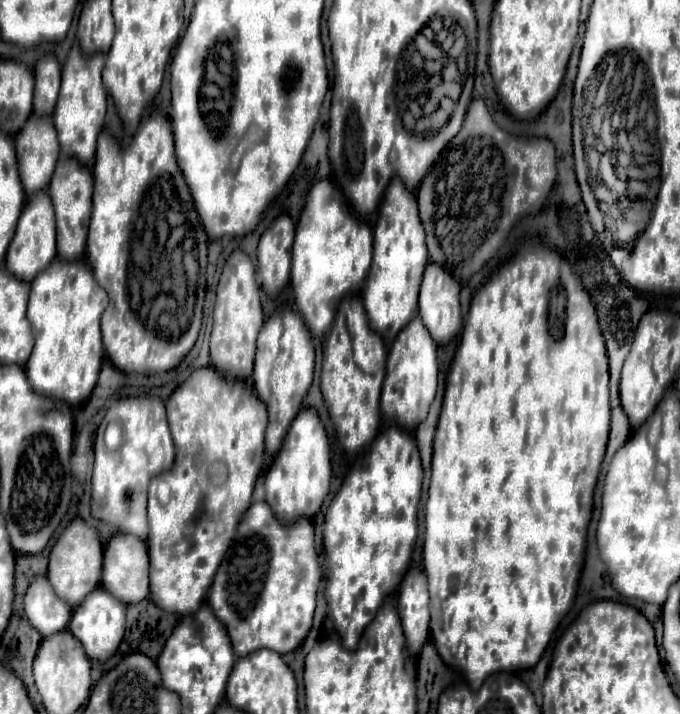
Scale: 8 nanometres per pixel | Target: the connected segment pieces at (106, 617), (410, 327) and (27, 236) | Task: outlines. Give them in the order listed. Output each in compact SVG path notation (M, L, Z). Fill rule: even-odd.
M98 586L72 612L72 620L70 620L68 628L84 644L88 658L104 662L116 652L116 648L122 642L124 628L126 628L126 606L120 600L116 600L104 586Z
M416 314L392 340L386 360L386 378L382 386L382 412L386 418L398 422L402 428L412 430L428 414L428 406L436 396L438 384L438 356L436 344L430 332L424 328L420 316Z
M46 190L34 192L22 210L22 216L16 226L16 234L8 246L6 268L10 274L30 282L40 270L44 270L56 258L56 232L54 232L54 208Z

